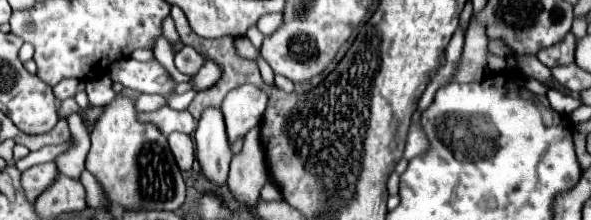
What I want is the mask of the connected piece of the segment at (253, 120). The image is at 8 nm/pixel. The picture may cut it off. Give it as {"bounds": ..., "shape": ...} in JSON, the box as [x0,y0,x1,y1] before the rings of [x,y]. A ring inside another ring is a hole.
{"bounds":[221,85,267,143],"shape":[[[241,85],[235,91],[231,91],[221,105],[229,141],[233,143],[235,139],[245,137],[245,133],[251,127],[259,125],[265,109],[267,109],[267,93],[261,87]]]}

